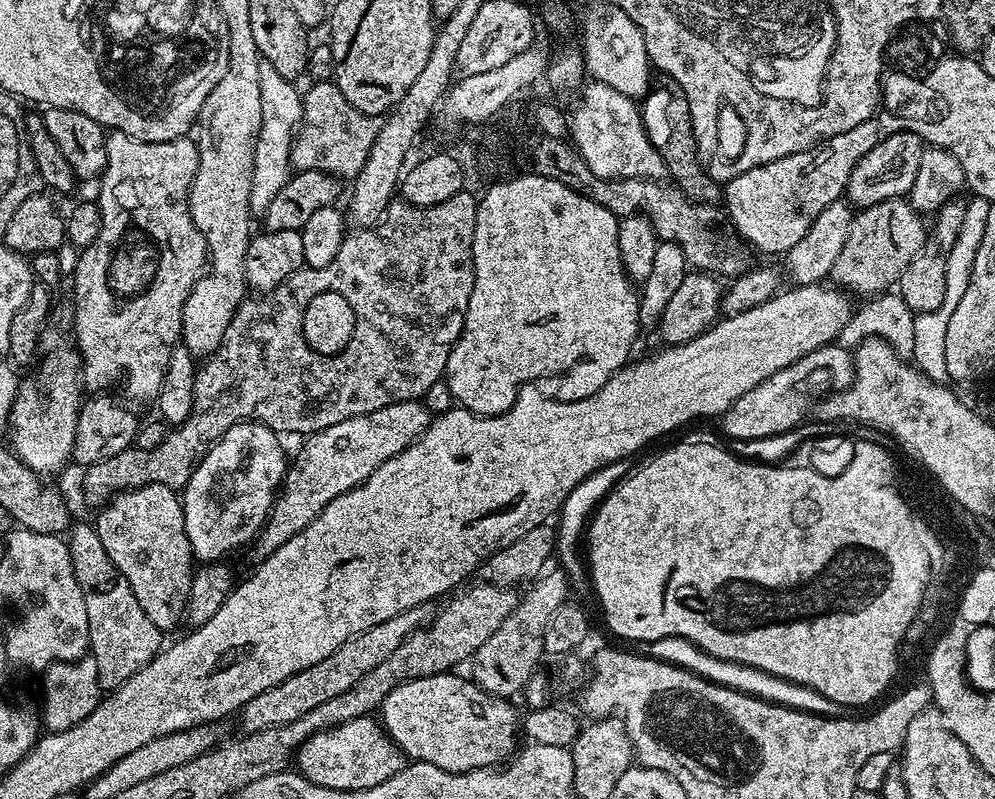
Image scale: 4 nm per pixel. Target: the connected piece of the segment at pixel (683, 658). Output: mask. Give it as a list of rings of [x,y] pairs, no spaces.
[[[667,636],[657,640],[645,640],[639,645],[639,655],[649,656],[652,660],[661,660],[667,664],[673,664],[679,668],[685,668],[711,684],[721,684],[724,688],[732,688],[735,692],[745,692],[748,696],[757,696],[771,704],[780,704],[783,708],[796,708],[800,712],[809,712],[815,716],[834,716],[844,718],[849,715],[849,705],[842,702],[834,702],[822,694],[818,694],[813,688],[807,688],[804,684],[794,684],[790,680],[784,680],[781,676],[771,676],[757,668],[751,668],[745,664],[736,664],[732,660],[714,658],[706,654],[696,644],[683,640],[680,636]]]

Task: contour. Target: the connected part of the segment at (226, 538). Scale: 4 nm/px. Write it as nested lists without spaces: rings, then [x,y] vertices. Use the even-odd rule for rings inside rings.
[[[235,424],[206,453],[204,461],[196,465],[196,473],[183,489],[182,499],[186,532],[197,561],[223,561],[220,560],[223,556],[244,543],[247,545],[264,527],[278,495],[277,489],[284,482],[286,460],[284,464],[280,440],[265,424]]]

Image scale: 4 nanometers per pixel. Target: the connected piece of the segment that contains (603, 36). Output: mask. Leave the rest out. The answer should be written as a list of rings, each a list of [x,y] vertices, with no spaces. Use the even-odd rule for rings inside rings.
[[[596,4],[587,12],[582,51],[585,69],[595,81],[602,82],[633,100],[648,94],[652,67],[645,39],[619,5]]]

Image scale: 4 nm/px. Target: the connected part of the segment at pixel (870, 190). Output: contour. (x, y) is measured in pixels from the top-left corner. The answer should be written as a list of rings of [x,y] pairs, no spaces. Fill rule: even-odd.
[[[895,132],[894,135],[887,136],[854,166],[848,179],[847,199],[857,209],[861,209],[878,202],[907,197],[914,186],[914,178],[918,178],[918,166],[922,162],[925,147],[924,141],[916,132]]]

